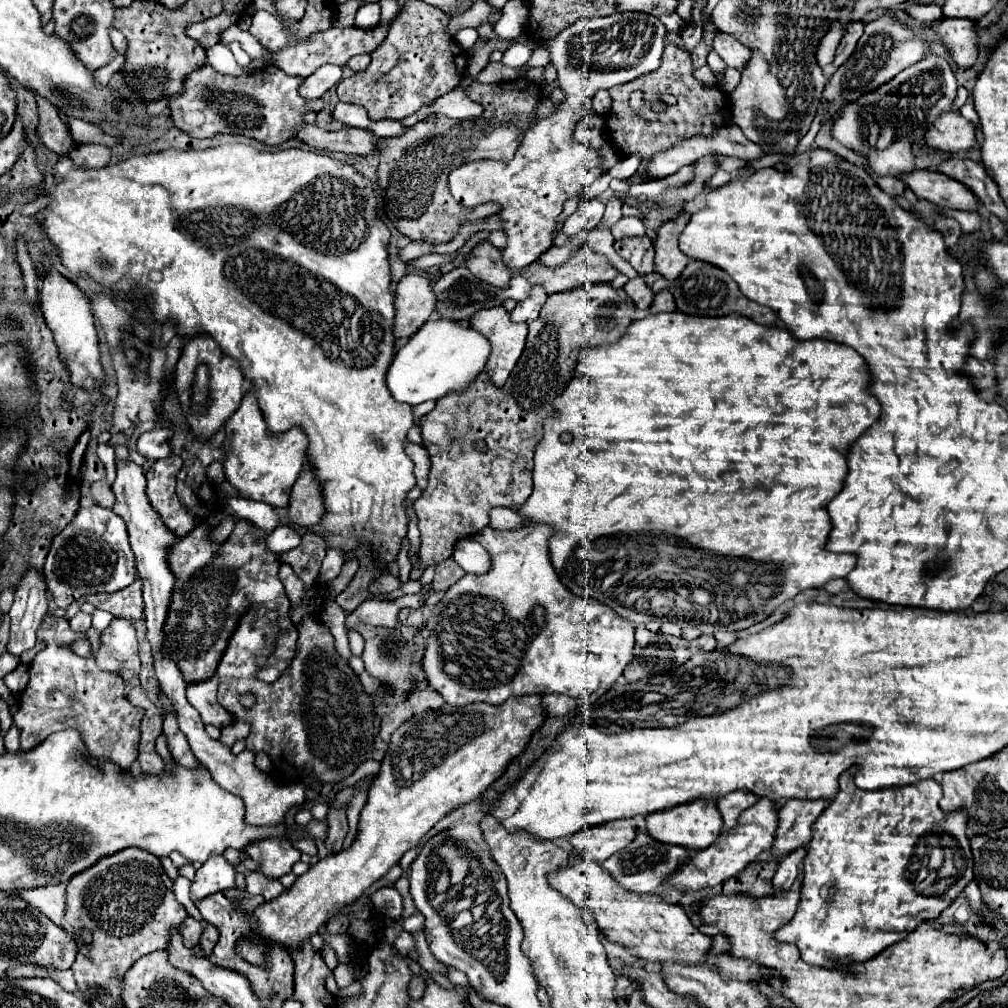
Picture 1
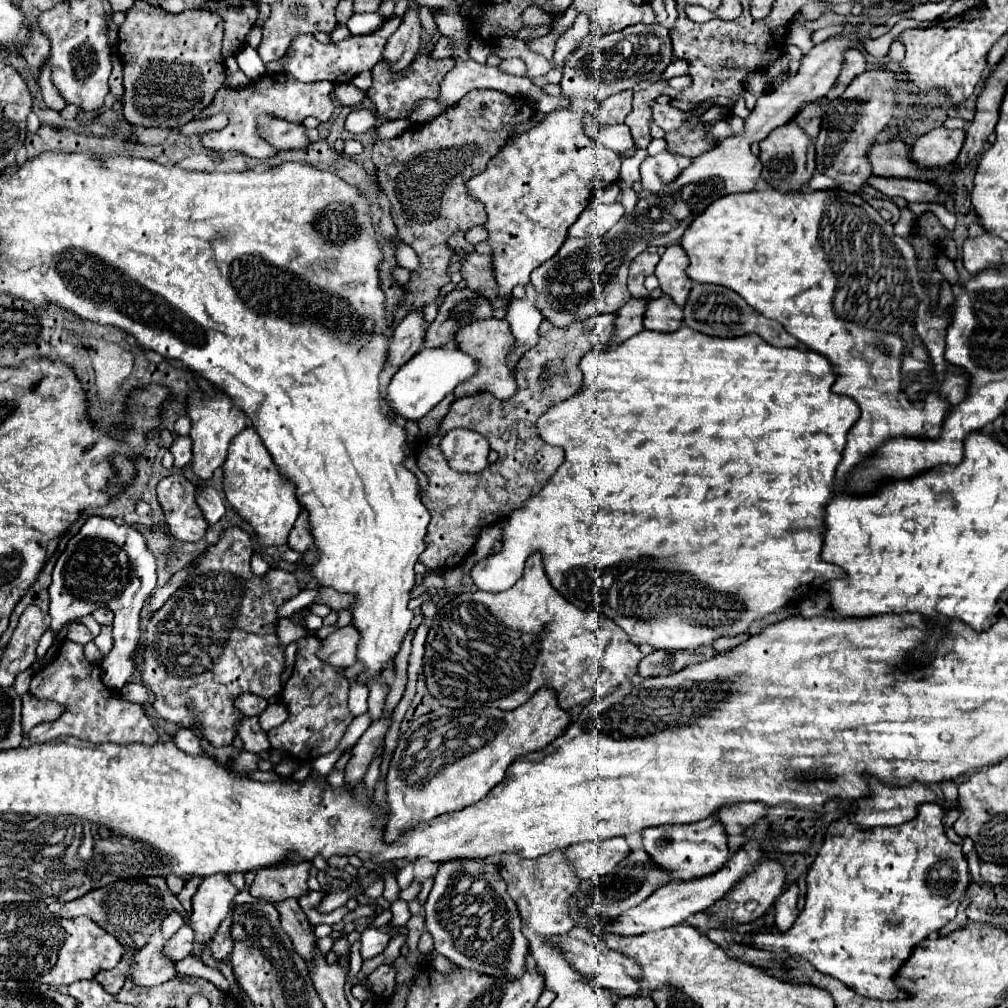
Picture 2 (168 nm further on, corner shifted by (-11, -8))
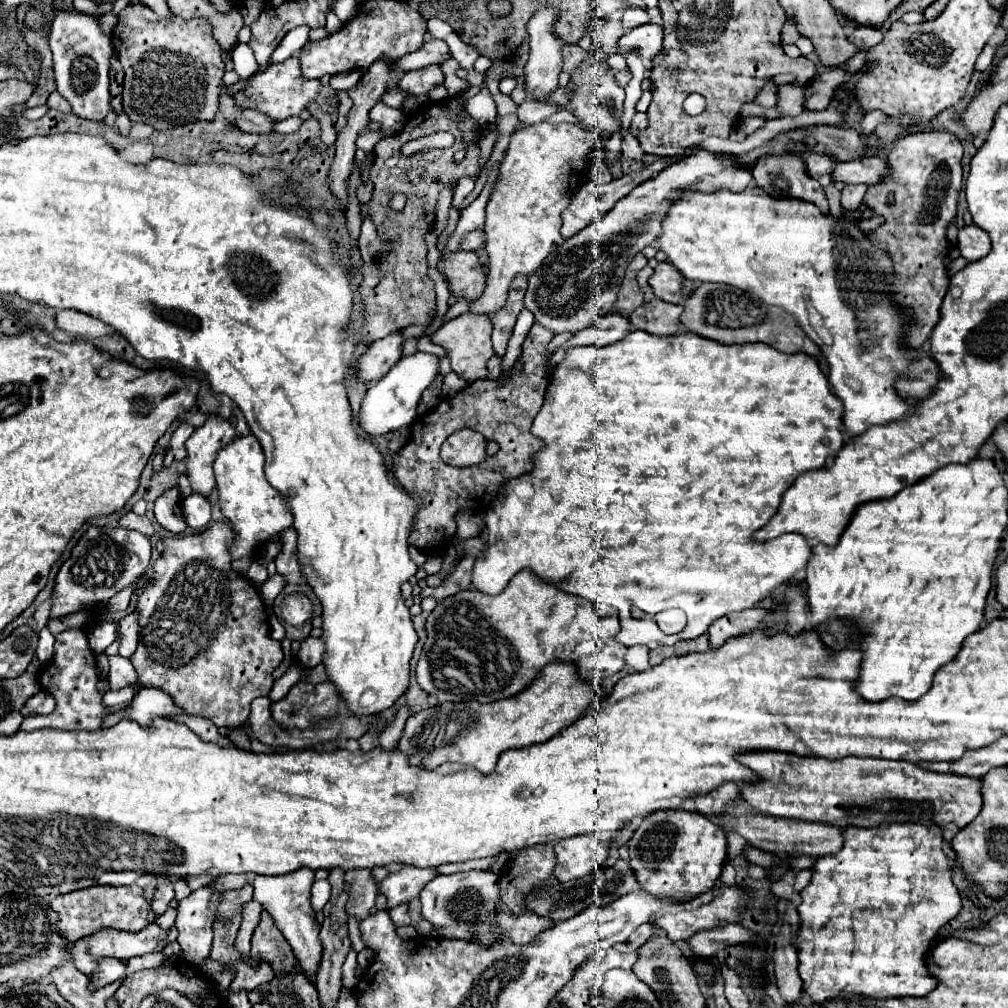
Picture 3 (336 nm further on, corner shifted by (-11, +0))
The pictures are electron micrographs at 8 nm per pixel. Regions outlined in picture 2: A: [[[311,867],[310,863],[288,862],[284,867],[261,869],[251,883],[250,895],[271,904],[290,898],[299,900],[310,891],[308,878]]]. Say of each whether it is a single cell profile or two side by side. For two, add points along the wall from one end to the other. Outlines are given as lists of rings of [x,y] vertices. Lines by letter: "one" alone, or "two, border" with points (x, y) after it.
A: one

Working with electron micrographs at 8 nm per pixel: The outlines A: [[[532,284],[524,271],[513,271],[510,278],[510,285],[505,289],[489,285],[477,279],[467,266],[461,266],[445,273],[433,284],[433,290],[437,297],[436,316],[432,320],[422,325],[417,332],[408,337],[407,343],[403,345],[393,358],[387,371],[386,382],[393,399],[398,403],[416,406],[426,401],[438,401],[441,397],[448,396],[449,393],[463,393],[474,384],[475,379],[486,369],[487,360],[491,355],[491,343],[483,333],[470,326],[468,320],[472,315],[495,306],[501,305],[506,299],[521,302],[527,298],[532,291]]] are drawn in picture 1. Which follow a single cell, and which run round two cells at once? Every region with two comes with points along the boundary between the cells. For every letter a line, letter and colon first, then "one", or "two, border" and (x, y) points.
A: two, border (435, 316), (451, 318), (467, 320)

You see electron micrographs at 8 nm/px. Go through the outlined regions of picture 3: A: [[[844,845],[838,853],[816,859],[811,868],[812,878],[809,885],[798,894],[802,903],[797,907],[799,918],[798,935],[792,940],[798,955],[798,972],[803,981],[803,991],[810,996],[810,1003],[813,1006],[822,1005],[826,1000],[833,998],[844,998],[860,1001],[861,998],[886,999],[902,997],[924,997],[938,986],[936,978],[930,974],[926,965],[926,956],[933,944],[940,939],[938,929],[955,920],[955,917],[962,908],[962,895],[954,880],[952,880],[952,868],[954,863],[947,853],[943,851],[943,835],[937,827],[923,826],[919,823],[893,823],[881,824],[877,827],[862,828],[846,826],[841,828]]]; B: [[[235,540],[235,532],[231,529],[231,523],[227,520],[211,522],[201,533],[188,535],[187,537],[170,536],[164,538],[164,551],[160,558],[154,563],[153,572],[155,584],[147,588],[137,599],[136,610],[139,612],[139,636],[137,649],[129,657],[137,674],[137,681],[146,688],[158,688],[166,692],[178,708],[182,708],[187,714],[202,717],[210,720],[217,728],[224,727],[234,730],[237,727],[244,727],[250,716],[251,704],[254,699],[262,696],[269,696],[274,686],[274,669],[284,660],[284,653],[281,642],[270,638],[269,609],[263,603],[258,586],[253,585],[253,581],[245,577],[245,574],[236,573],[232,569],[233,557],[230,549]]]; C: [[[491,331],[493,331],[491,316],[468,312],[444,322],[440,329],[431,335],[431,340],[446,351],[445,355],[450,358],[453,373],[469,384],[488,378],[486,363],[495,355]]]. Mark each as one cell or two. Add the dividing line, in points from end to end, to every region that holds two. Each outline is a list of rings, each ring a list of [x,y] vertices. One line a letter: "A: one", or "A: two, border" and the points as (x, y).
A: one
B: one
C: one

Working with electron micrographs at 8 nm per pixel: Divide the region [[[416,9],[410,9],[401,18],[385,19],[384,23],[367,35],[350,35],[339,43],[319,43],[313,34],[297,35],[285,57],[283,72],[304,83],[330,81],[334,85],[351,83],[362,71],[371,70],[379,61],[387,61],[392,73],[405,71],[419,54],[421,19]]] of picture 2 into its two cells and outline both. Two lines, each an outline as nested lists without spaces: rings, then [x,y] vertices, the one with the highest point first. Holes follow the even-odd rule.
[[[410,9],[402,16],[402,24],[392,33],[384,46],[382,60],[387,61],[392,73],[405,71],[419,54],[421,19],[416,9]]]
[[[398,16],[385,19],[384,23],[367,35],[350,35],[339,43],[319,43],[313,34],[297,35],[289,47],[285,57],[283,72],[304,83],[330,81],[334,85],[351,83],[362,71],[371,70],[382,60],[384,46],[392,33],[402,24]]]

